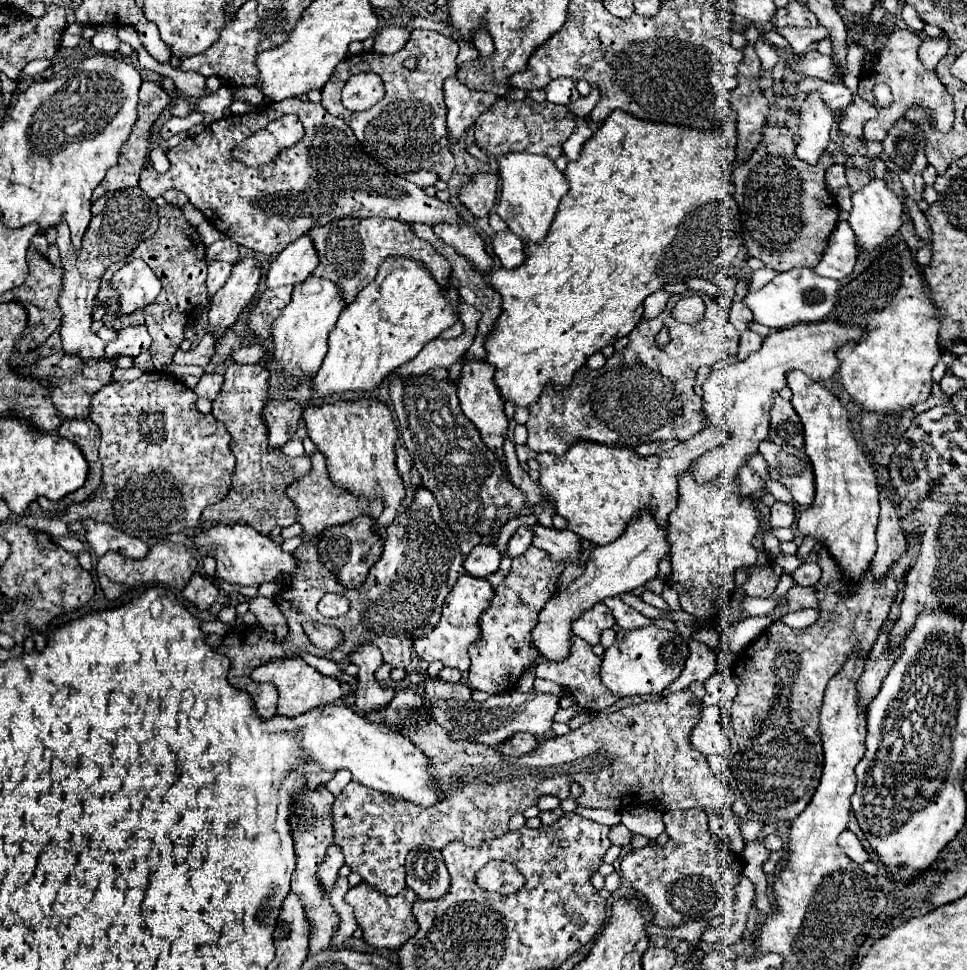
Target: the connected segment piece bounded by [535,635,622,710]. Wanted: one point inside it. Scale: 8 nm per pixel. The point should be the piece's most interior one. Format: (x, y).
(579, 674)

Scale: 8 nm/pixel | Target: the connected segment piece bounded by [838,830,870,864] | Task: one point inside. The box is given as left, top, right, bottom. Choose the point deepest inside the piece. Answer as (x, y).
(848, 842)

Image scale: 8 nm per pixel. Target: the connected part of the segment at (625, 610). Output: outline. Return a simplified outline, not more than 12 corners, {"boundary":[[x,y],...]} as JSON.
{"boundary":[[620,596],[603,602],[616,624],[631,630],[652,624]]}

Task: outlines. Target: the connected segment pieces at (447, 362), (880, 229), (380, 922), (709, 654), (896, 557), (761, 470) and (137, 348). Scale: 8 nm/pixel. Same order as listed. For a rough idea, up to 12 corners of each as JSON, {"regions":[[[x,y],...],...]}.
{"regions":[[[462,298],[464,334],[432,340],[396,374],[404,380],[428,368],[450,368],[472,346],[482,312]],[[882,180],[852,196],[858,258],[902,226],[900,198]],[[362,882],[344,896],[364,942],[400,950],[418,932],[402,892]],[[688,640],[682,674],[664,694],[684,690],[714,674],[714,652]],[[880,492],[878,552],[870,572],[884,578],[906,554],[898,508]],[[760,452],[748,458],[750,468],[762,476],[764,482],[768,480],[766,460]],[[128,326],[106,344],[106,356],[130,356],[150,348],[144,326]]]}

